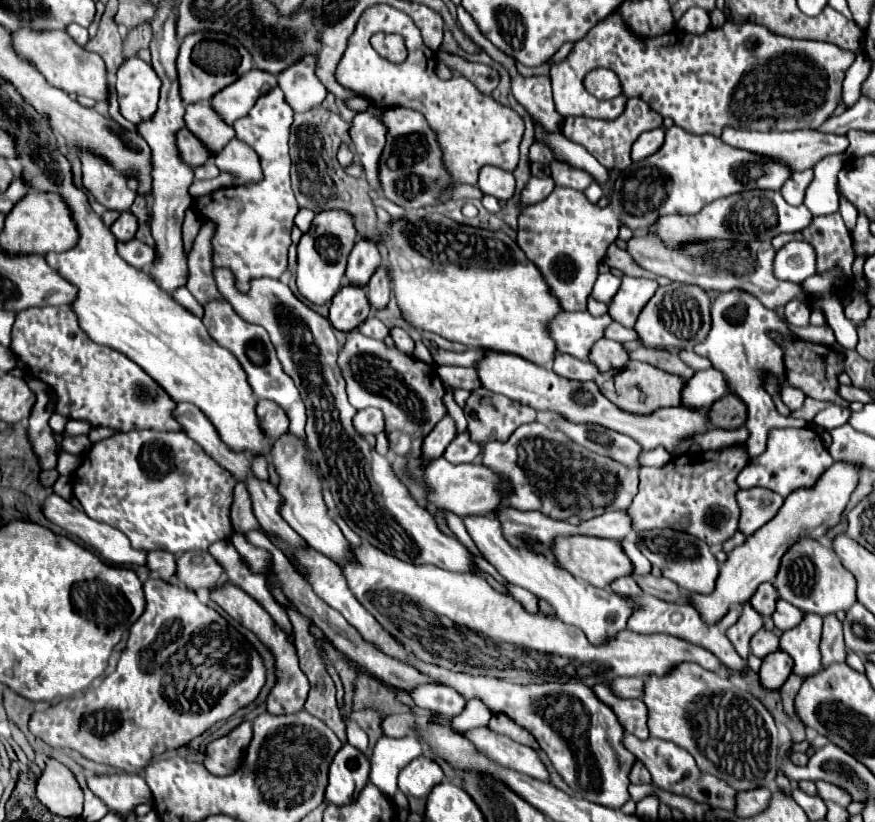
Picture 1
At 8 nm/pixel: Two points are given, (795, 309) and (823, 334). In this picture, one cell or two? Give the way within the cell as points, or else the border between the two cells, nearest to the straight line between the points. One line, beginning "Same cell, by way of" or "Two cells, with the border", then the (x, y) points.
Two cells, with the border (788, 323), (791, 323), (796, 327), (807, 327), (810, 325)

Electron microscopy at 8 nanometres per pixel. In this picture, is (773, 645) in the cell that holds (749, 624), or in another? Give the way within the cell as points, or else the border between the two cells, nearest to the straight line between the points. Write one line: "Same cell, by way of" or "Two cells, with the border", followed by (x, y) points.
Two cells, with the border (750, 653), (750, 643), (753, 639), (753, 636), (762, 627), (764, 627)

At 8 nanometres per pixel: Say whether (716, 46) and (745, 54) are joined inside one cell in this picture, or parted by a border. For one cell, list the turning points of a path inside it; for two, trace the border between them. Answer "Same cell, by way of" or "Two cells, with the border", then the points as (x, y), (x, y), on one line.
Same cell, by way of (738, 66)

